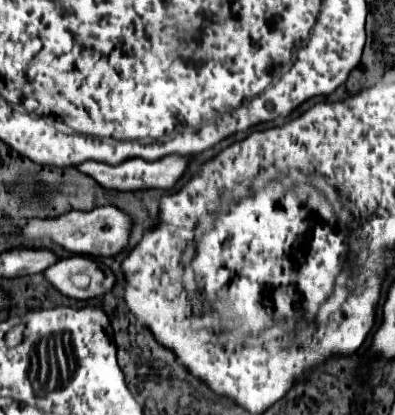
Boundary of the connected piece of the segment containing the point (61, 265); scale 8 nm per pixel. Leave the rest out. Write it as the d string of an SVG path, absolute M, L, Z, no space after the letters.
M80 255L56 261L42 275L54 289L72 299L102 297L114 285L114 275L106 265Z

